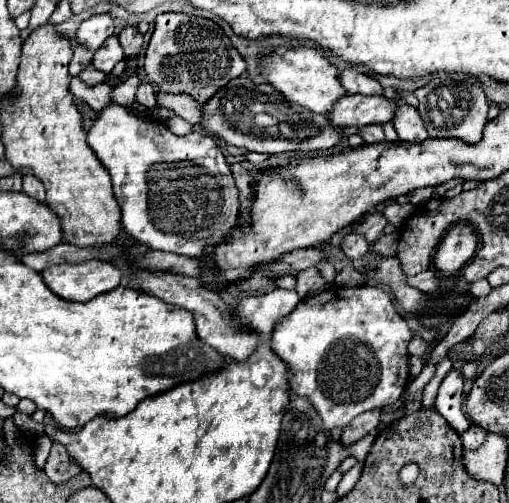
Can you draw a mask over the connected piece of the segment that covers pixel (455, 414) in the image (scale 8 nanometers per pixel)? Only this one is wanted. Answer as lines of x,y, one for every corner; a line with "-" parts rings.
451,369
439,387
435,409
447,419
447,423
457,431
465,431
469,421
463,413
463,377
459,371

